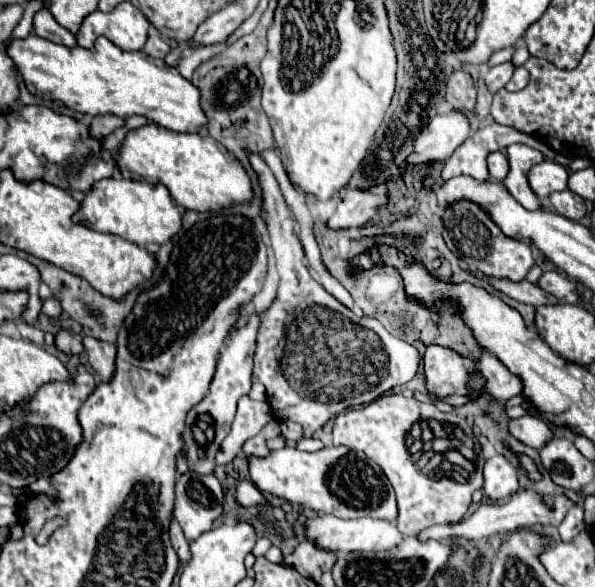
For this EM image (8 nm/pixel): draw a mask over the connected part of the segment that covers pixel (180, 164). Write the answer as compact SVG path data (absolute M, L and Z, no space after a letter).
M154 122L144 124L126 134L116 154L116 166L125 175L130 172L134 178L164 184L170 190L174 204L186 210L218 210L252 198L250 178L242 164L206 132L182 134L154 126Z

